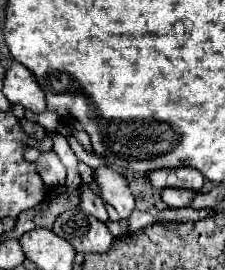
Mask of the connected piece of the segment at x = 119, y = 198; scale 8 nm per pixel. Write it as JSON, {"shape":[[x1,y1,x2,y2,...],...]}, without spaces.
{"shape":[[101,166,95,170,95,182,101,190,103,202,111,204,117,210,119,218,129,218,135,208,135,200,133,200,127,178,111,170,109,166]]}

